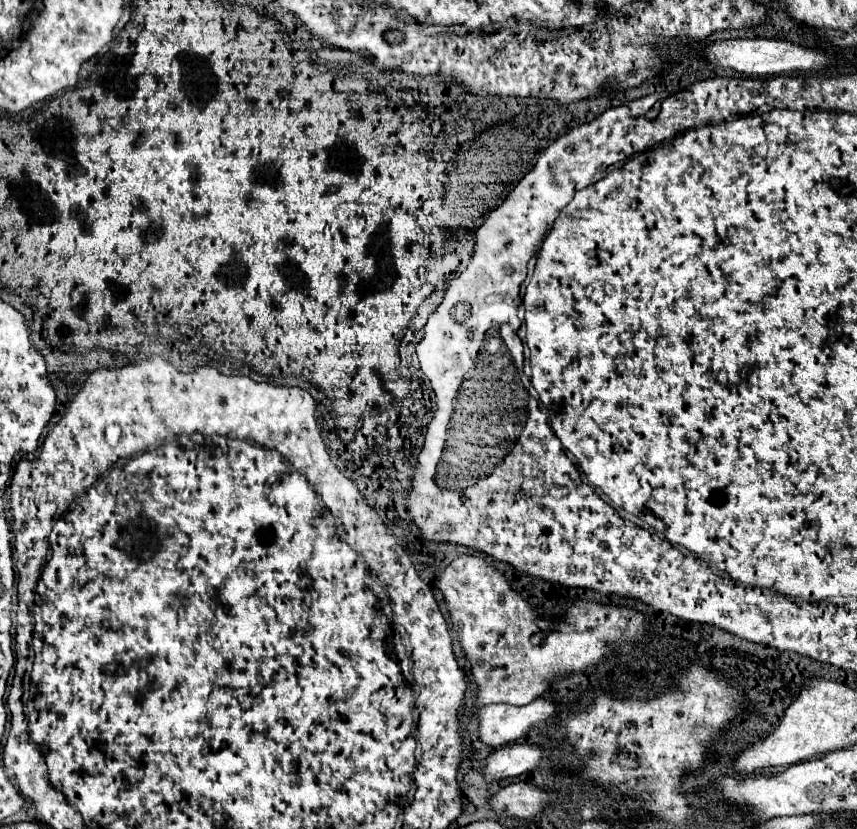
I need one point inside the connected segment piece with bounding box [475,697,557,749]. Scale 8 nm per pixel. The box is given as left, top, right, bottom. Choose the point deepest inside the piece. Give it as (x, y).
(499, 724)

